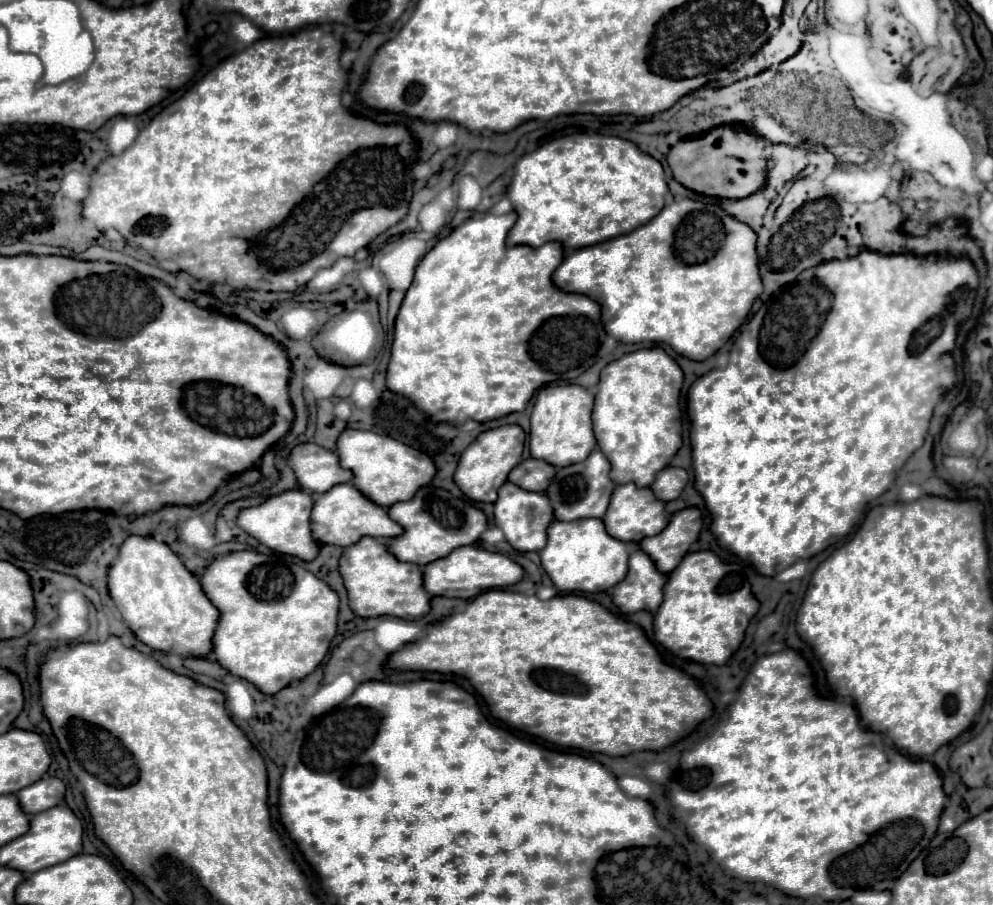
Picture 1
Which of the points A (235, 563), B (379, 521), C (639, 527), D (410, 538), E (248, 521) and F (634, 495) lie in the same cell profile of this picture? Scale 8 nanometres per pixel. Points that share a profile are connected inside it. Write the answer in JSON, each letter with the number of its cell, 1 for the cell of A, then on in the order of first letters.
{"A":1,"B":2,"C":3,"D":4,"E":5,"F":3}

